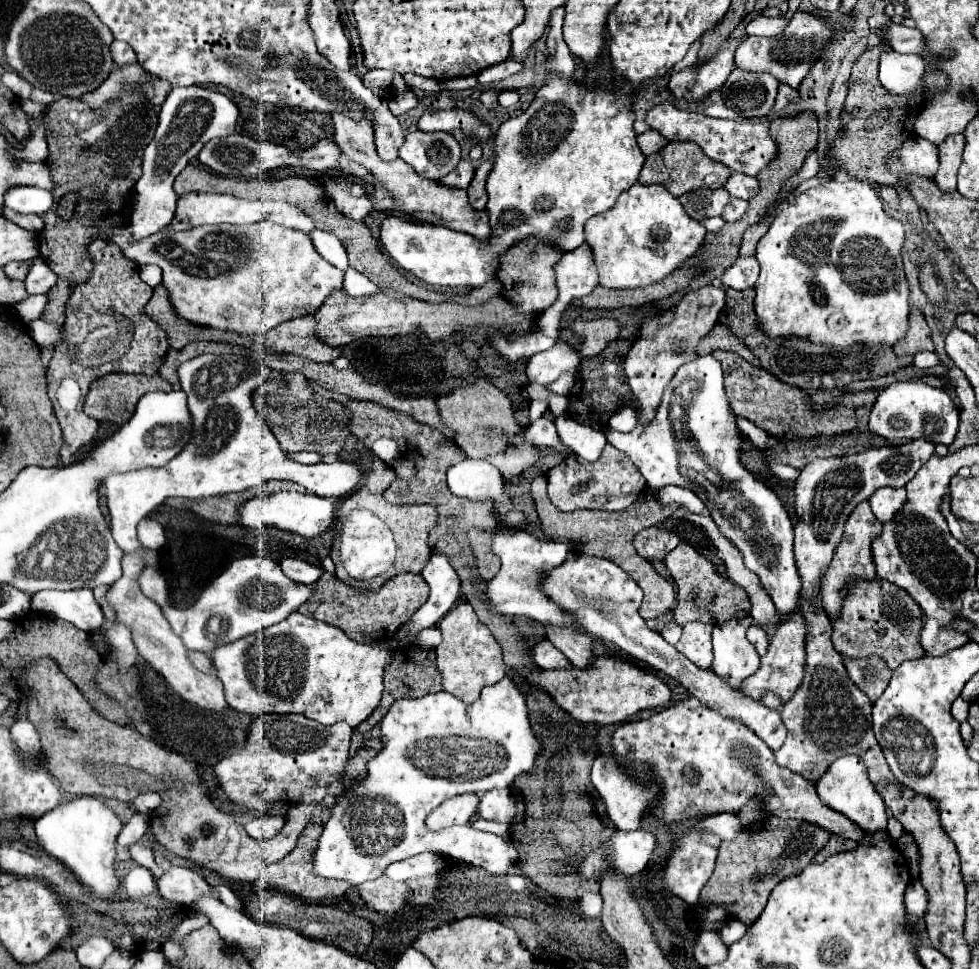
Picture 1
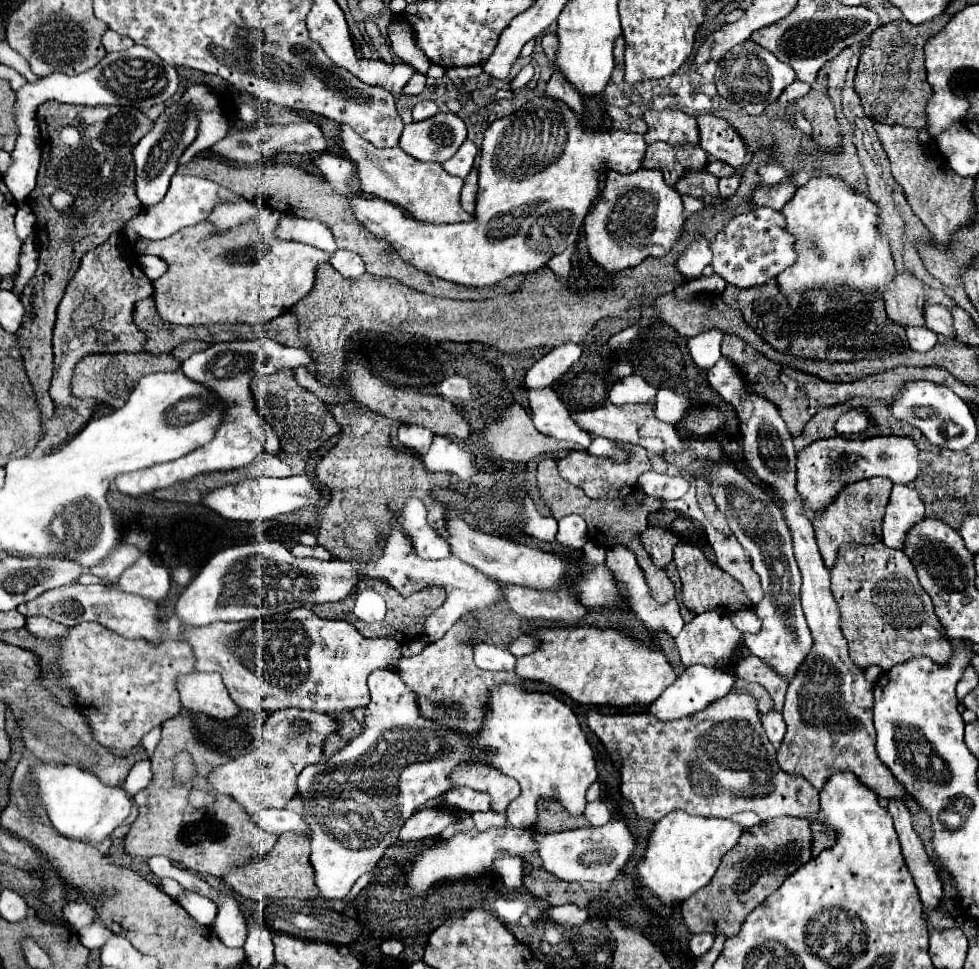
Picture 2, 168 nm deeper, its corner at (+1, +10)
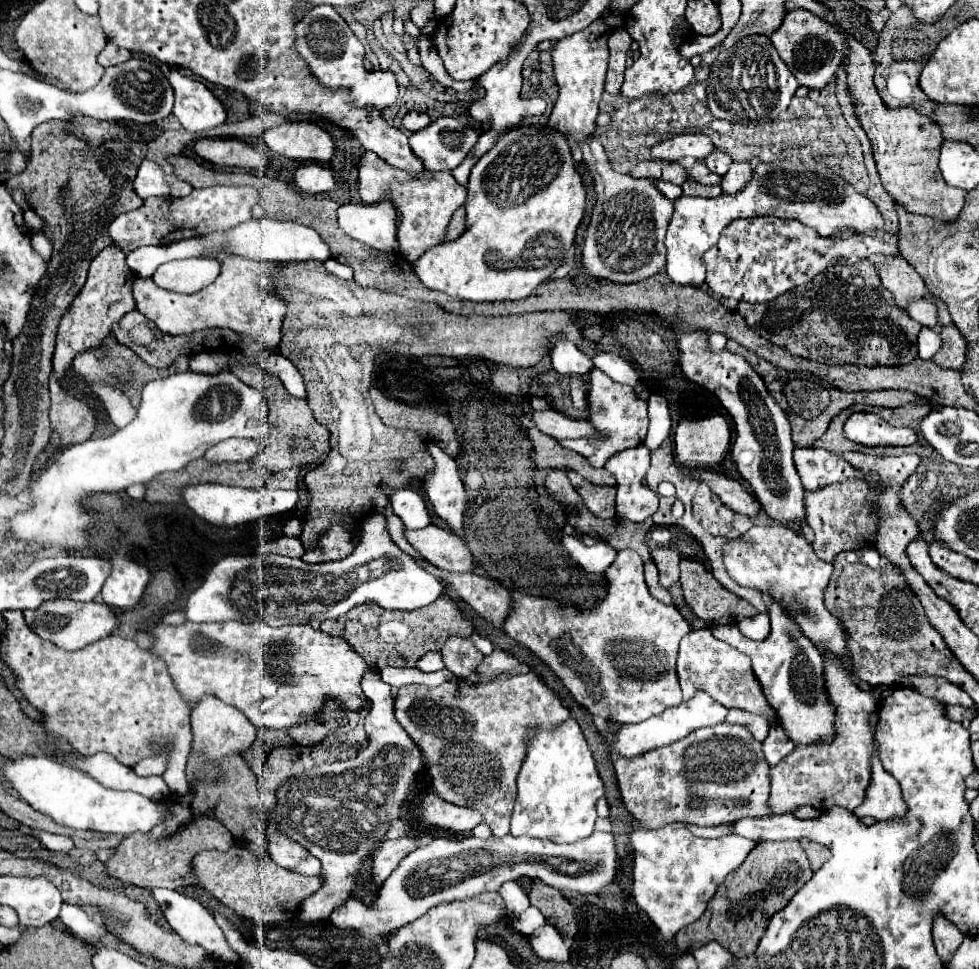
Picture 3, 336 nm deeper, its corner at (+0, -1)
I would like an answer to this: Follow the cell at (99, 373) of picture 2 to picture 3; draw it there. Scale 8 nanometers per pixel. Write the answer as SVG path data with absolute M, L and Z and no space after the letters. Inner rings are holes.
M106 337L106 341L102 345L98 345L96 349L90 349L90 351L82 351L74 357L72 361L74 365L74 373L86 381L102 381L102 383L108 383L120 391L124 391L128 395L128 399L132 399L132 405L138 407L140 405L140 393L144 389L146 383L154 381L154 379L162 379L162 377L168 377L172 373L180 373L180 371L188 371L188 357L178 357L176 363L170 365L170 369L156 369L156 367L150 367L148 363L144 363L132 349L128 349L126 345L120 345L114 337Z

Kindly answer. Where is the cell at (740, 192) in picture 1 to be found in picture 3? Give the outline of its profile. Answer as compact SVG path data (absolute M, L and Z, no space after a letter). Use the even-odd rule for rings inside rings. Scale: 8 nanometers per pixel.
M696 161L692 167L686 167L686 173L690 179L702 183L702 185L716 185L722 181L720 175L714 175L702 161Z

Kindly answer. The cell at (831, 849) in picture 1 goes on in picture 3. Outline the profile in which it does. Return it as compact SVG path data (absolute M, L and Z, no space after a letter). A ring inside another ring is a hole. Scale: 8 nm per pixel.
M804 841L802 847L804 847L804 851L806 851L808 859L810 859L812 871L818 871L824 865L824 861L830 859L830 851L824 845L818 845L814 841Z

